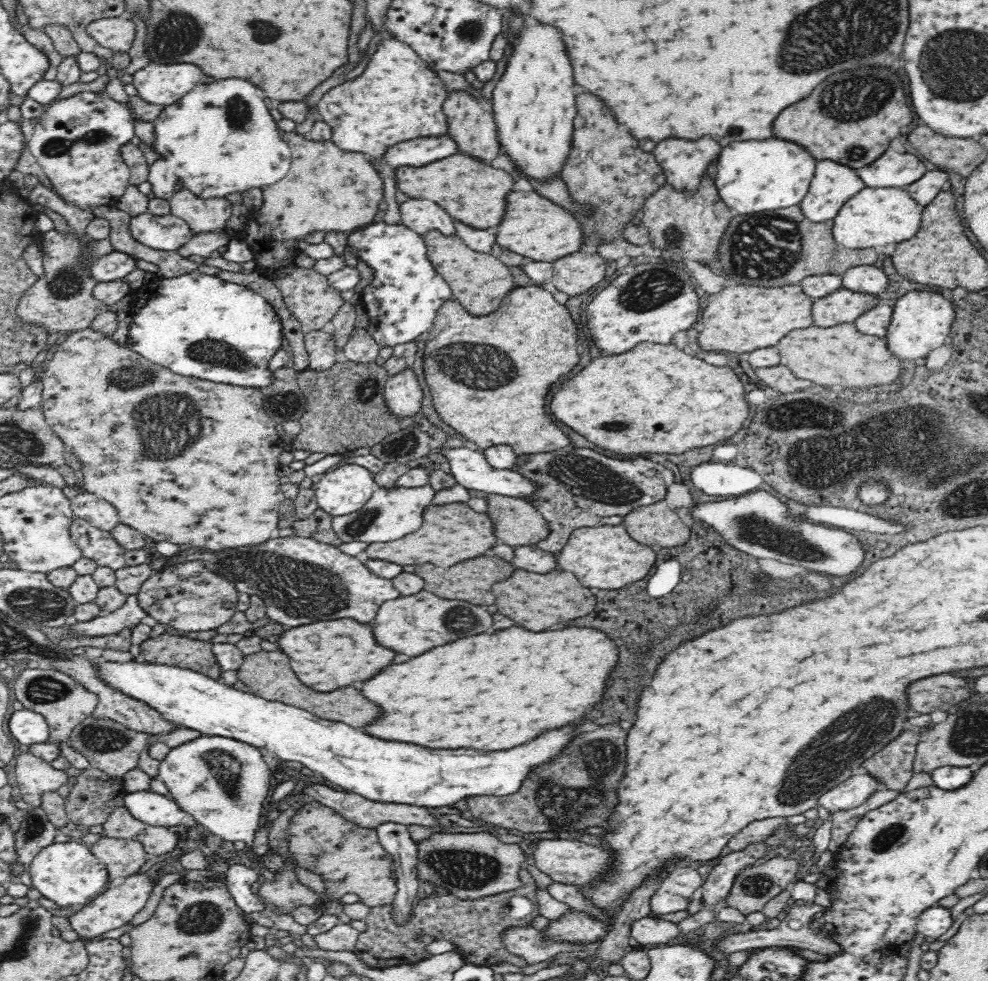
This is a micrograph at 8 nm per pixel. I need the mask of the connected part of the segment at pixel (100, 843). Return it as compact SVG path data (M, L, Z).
M105 836L88 847L108 868L110 884L134 875L150 858L142 843L134 839Z

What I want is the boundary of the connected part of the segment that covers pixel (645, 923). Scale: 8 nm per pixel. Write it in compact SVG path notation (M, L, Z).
M645 917L631 926L631 937L641 945L664 946L676 940L680 934L684 933L678 924L661 919Z

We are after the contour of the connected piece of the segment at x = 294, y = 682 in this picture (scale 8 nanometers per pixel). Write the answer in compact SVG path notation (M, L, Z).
M281 650L275 652L260 651L252 654L252 658L245 658L242 666L237 670L239 680L250 687L249 692L270 701L280 701L288 705L297 706L302 710L326 720L343 722L354 728L365 728L380 716L378 706L370 702L362 692L356 688L342 688L334 692L321 693L302 684L290 665L287 654Z

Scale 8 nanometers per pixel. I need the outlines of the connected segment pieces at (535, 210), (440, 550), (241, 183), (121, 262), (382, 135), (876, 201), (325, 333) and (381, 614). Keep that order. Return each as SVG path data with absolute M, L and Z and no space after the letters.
M510 192L506 196L506 214L498 224L496 244L510 252L536 262L551 262L568 256L580 248L582 231L576 216L561 206L552 204L534 192Z
M467 503L430 504L424 508L422 516L422 528L418 528L414 534L392 542L372 543L362 551L361 557L391 562L402 567L432 562L440 568L450 568L462 560L482 556L496 542L490 515L475 512Z
M226 78L226 80L216 80L216 82L212 82L212 84L197 84L196 88L187 92L182 98L174 102L174 104L163 107L158 118L152 122L152 125L154 125L154 142L152 142L151 146L153 150L160 155L156 162L149 168L148 181L153 186L154 196L169 200L174 187L178 185L182 186L182 189L189 190L195 195L198 195L198 198L225 198L228 194L242 194L247 190L252 190L252 188L262 189L267 187L268 184L274 184L284 180L284 177L287 176L289 168L291 167L291 148L281 137L282 132L278 129L278 126L276 126L274 118L270 116L268 106L266 106L262 94L264 94L264 92L262 92L260 88L256 88L254 84L250 84L250 82L242 80L242 78Z
M114 250L111 254L93 259L89 265L90 277L99 282L123 279L136 268L136 259L126 253Z
M384 38L376 50L376 62L370 62L358 78L326 92L318 110L324 123L330 126L331 141L338 149L381 158L390 146L400 142L446 135L448 125L443 104L449 93L440 77L424 65L410 46L398 39Z
M866 187L855 194L834 218L836 244L846 249L872 249L882 253L889 251L899 242L910 240L920 228L922 205L908 196L904 188Z
M330 330L308 331L304 333L303 340L309 358L308 369L322 372L340 361Z
M426 590L412 594L408 598L396 598L384 602L374 618L374 636L380 646L394 650L396 654L420 656L434 646L456 642L458 638L494 632L492 630L492 614L486 610L488 606L474 606L464 600L438 598Z

